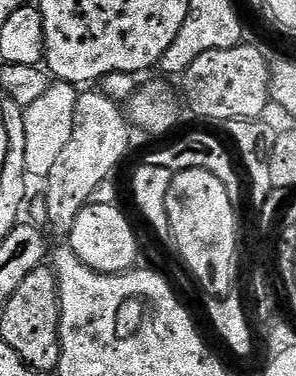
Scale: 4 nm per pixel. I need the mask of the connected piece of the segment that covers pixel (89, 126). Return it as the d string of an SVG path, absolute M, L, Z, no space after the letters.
M83 90L76 98L76 116L73 132L65 150L58 154L57 162L46 176L47 220L57 231L70 233L77 214L89 204L89 194L96 190L102 180L123 160L131 144L132 125L126 115L119 116L119 108L103 92Z

